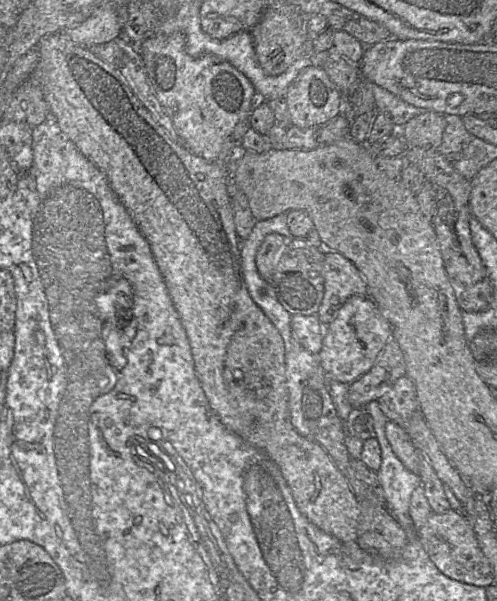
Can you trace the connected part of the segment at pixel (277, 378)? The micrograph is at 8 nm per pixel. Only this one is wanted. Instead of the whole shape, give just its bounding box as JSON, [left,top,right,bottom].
[31,32,361,543]

